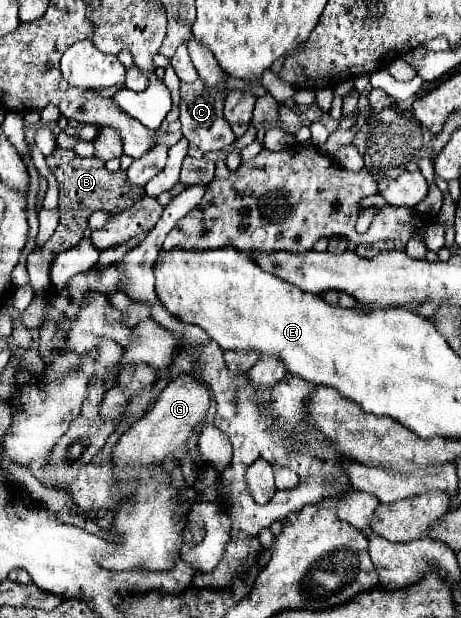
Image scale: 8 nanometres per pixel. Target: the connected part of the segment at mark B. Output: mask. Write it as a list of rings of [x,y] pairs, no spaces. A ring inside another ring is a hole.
[[[55,148],[51,156],[47,156],[47,166],[51,168],[51,172],[57,178],[57,186],[59,186],[59,224],[55,228],[55,234],[51,236],[51,240],[43,246],[33,250],[27,256],[27,268],[29,268],[29,284],[35,292],[35,296],[43,296],[49,286],[49,274],[39,272],[39,268],[47,262],[51,262],[51,258],[55,258],[55,254],[73,248],[75,244],[81,242],[85,230],[87,230],[87,220],[93,212],[97,210],[105,210],[109,214],[119,214],[123,210],[127,210],[131,204],[135,204],[145,190],[141,188],[139,192],[131,192],[131,188],[127,188],[125,192],[125,180],[127,174],[123,170],[117,172],[107,172],[105,170],[105,162],[99,158],[81,158],[77,156],[73,150],[63,150],[63,148]]]

